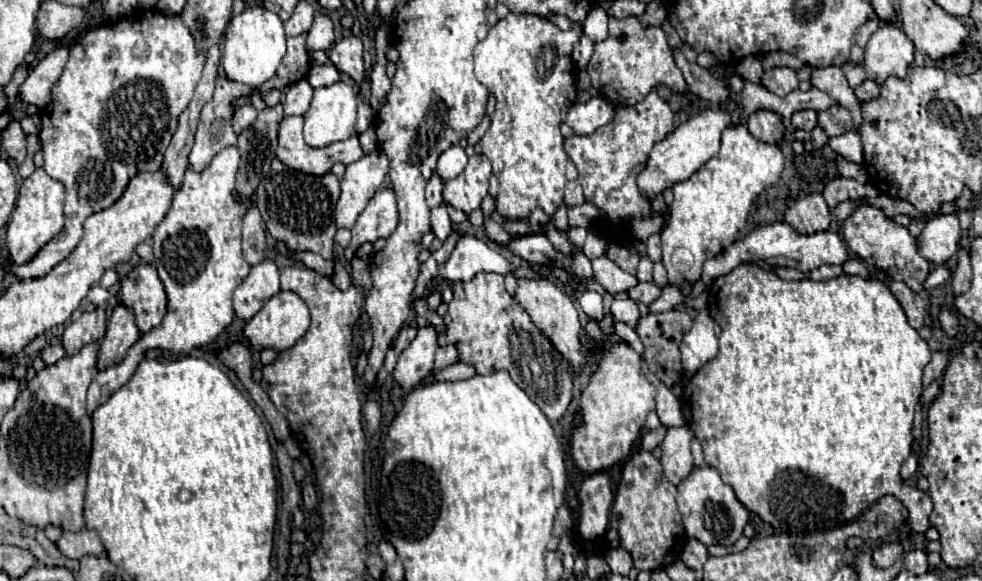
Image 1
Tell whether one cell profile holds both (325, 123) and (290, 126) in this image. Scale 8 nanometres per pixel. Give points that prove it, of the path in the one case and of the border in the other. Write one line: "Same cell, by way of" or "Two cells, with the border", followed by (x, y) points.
Two cells, with the border (304, 116), (304, 140), (311, 147), (327, 147), (327, 145), (345, 141), (345, 139), (355, 135)

